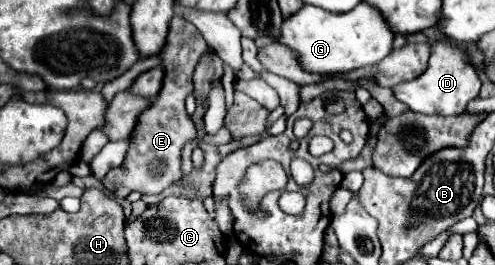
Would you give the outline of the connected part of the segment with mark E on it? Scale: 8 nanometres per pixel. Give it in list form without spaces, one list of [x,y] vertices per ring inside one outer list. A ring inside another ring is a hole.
[[[174,16],[170,22],[168,42],[162,50],[164,88],[160,90],[160,96],[154,100],[154,106],[140,116],[136,124],[136,140],[128,150],[124,162],[116,170],[112,168],[102,178],[102,186],[116,198],[126,198],[130,192],[162,194],[166,188],[182,180],[182,148],[188,140],[196,136],[196,126],[184,110],[184,98],[194,88],[192,72],[206,50],[208,44],[204,44],[200,32],[196,32],[196,28],[192,28],[192,24],[188,24],[182,16]]]

